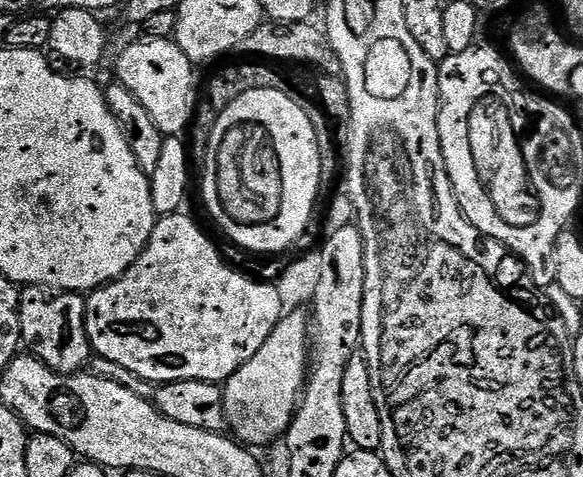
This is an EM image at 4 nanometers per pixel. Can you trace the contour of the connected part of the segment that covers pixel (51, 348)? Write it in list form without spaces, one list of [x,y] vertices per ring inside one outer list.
[[[28,286],[19,293],[18,315],[22,342],[33,357],[58,374],[79,373],[91,361],[92,351],[86,335],[86,298],[78,292],[58,292],[46,298],[41,286]]]

